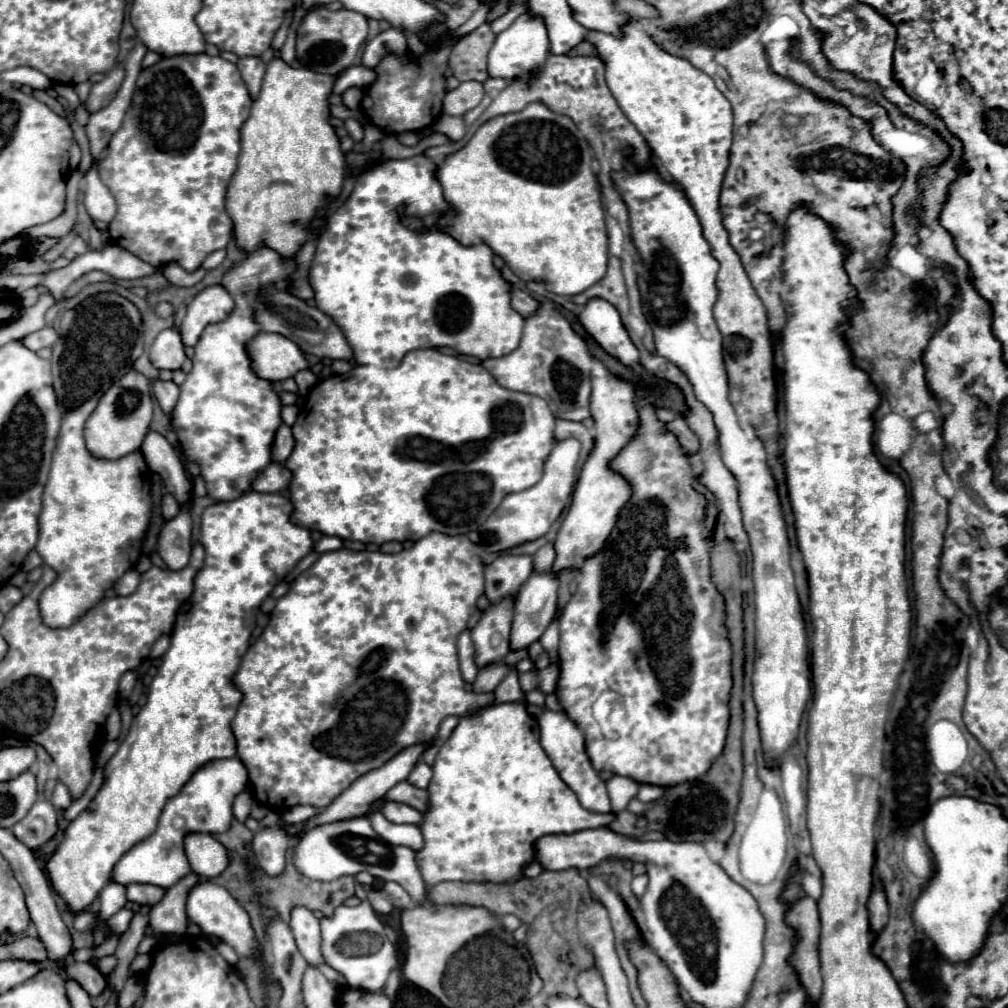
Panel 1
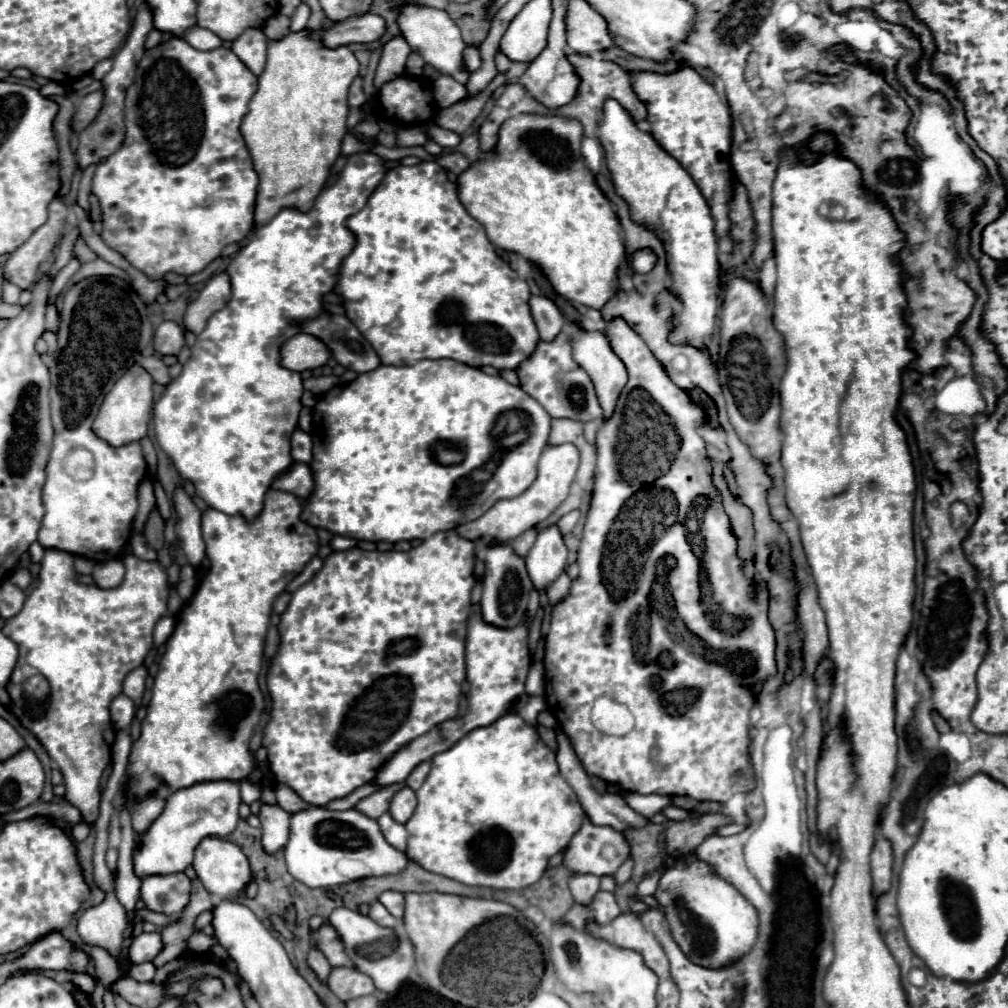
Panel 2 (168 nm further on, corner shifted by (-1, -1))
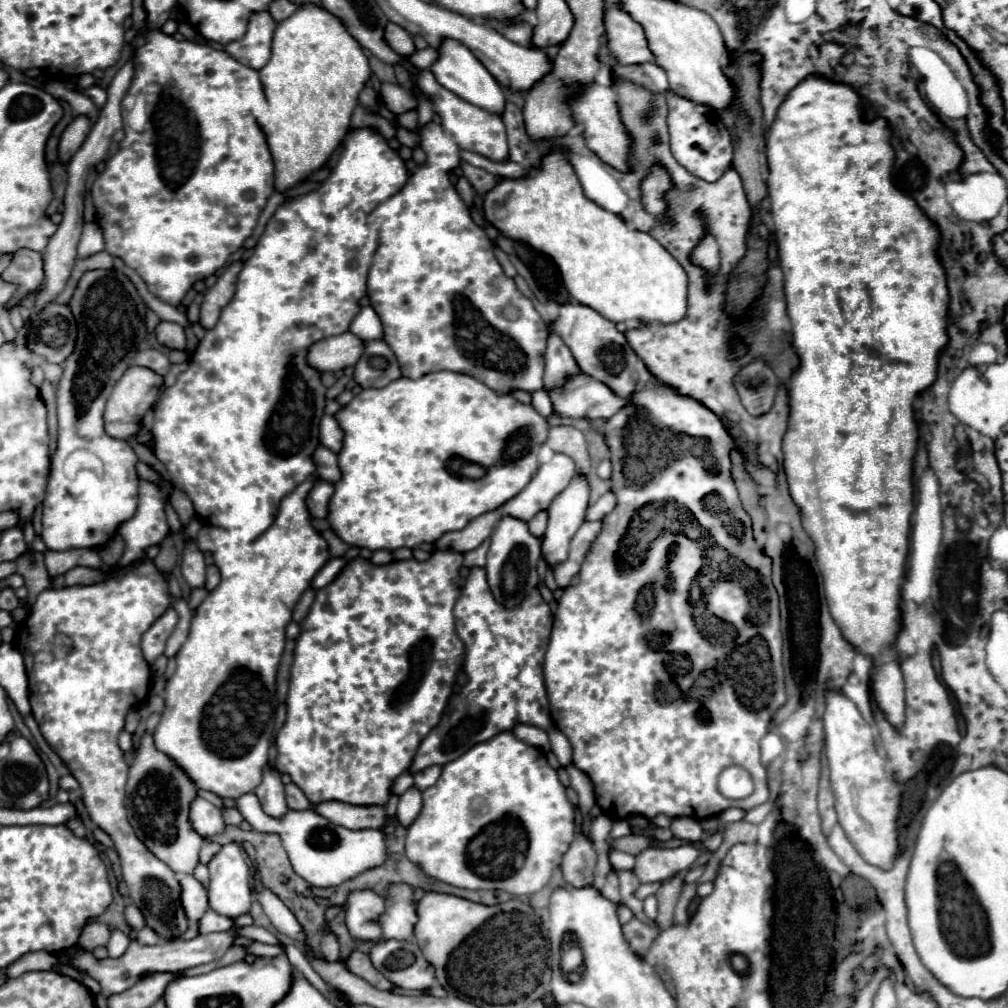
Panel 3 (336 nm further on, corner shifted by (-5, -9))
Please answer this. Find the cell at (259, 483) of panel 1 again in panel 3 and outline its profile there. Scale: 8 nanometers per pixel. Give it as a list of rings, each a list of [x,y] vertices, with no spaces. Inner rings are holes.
[[[316,479],[314,487],[310,489],[308,497],[306,497],[306,505],[308,505],[308,511],[314,515],[314,517],[320,517],[324,519],[326,513],[328,513],[328,501],[334,493],[334,485],[324,481],[324,479]]]

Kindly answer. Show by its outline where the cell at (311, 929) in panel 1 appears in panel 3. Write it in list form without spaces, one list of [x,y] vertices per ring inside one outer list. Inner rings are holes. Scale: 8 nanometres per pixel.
[[[354,949],[344,963],[346,963],[348,971],[352,971],[352,973],[358,975],[358,977],[362,977],[364,981],[368,981],[370,985],[374,985],[376,989],[388,991],[388,989],[392,987],[392,983],[390,983],[382,973],[378,973],[378,971],[372,967],[372,963],[368,961],[368,955],[362,953],[362,951]]]

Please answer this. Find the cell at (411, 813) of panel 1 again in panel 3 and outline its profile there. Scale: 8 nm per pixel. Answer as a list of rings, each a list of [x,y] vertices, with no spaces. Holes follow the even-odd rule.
[[[410,787],[404,795],[400,795],[396,811],[398,823],[402,827],[410,827],[412,821],[416,821],[416,817],[420,815],[420,809],[422,809],[422,793],[416,787]]]

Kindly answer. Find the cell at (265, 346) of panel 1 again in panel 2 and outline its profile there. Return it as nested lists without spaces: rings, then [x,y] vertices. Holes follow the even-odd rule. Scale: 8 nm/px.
[[[308,333],[294,335],[282,345],[282,365],[292,371],[318,369],[326,365],[330,357],[332,353],[328,353],[328,347]]]

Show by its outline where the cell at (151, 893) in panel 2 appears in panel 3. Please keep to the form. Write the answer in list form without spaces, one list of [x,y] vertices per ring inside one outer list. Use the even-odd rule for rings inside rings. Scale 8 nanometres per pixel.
[[[192,875],[180,877],[180,903],[182,903],[182,909],[190,923],[198,921],[202,917],[202,913],[208,909],[206,891]]]

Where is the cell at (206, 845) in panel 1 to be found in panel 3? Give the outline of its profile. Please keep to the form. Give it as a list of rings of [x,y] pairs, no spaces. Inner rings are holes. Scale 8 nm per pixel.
[[[224,845],[208,863],[210,885],[208,903],[220,915],[236,917],[248,913],[252,903],[250,869],[244,859],[242,847]]]

